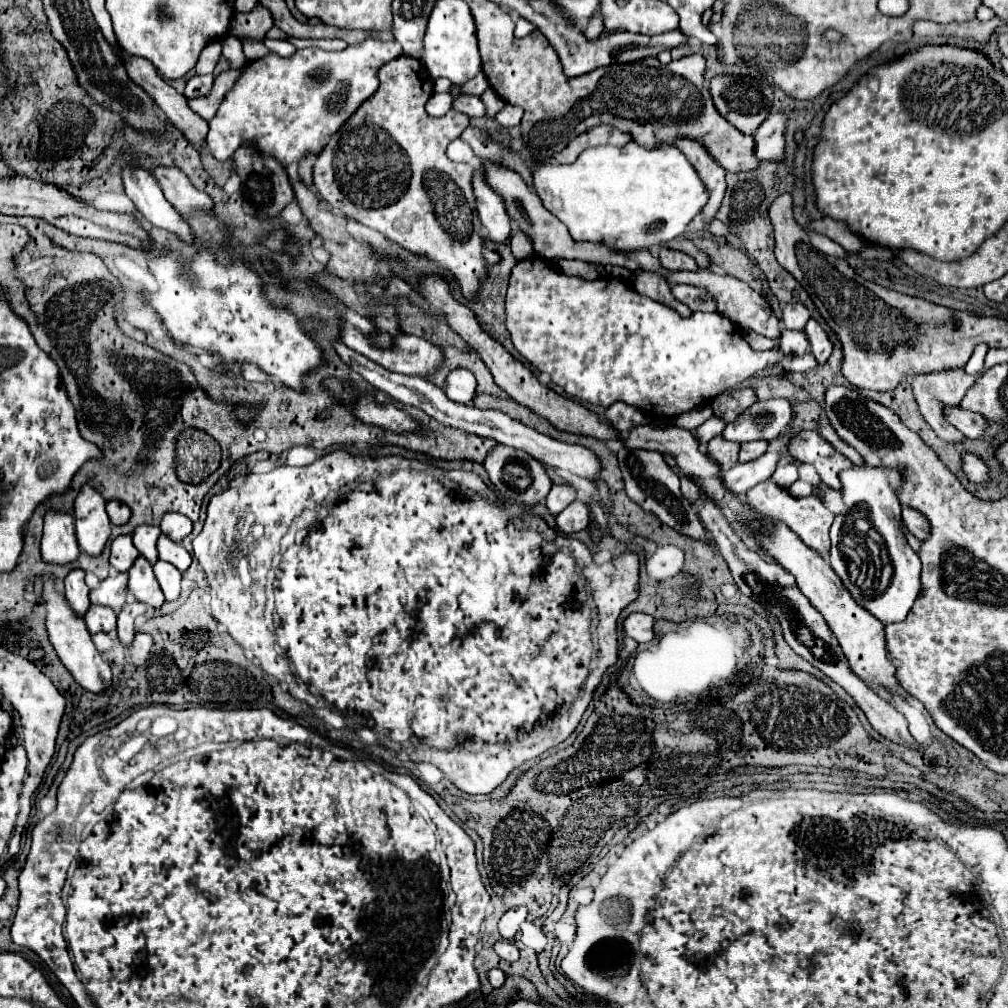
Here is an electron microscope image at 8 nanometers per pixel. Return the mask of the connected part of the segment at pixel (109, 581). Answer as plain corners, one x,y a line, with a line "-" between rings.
127,573
109,575
97,589
89,593
89,599
93,605
105,605
119,613
127,599

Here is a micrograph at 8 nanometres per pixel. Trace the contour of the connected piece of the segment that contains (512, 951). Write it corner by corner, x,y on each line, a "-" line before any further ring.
497,941
495,953
505,961
517,961
519,959
519,949
511,941

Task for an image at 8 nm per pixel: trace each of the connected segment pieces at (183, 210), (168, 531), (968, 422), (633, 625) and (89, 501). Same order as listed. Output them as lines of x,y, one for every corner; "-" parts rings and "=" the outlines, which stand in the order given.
157,165
153,171
165,199
183,215
189,217
197,209
211,209
213,201
207,193
197,191
187,175
175,165
=
165,513
161,521
161,531
173,541
181,541
183,537
187,537
191,533
191,527
193,521
181,513
=
951,407
945,411
949,423
953,423
967,439
983,439
989,423
985,417
973,411
963,411
961,407
=
631,613
625,619
625,633
633,637
637,643
649,643
655,633
653,633
653,623
655,619
645,613
=
89,483
81,487
75,499
73,517
79,547
89,555
101,555
111,533
111,521
105,511
103,495
99,491
93,491

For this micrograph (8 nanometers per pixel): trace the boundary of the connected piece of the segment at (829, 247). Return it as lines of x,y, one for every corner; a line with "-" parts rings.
811,231
809,237
811,237
811,243
813,243
813,247
815,247
817,251
827,253
827,255
833,255
833,257
847,257
845,249
843,249
839,243
831,241
829,237
825,237
825,235
821,235
821,233
815,233
815,231

